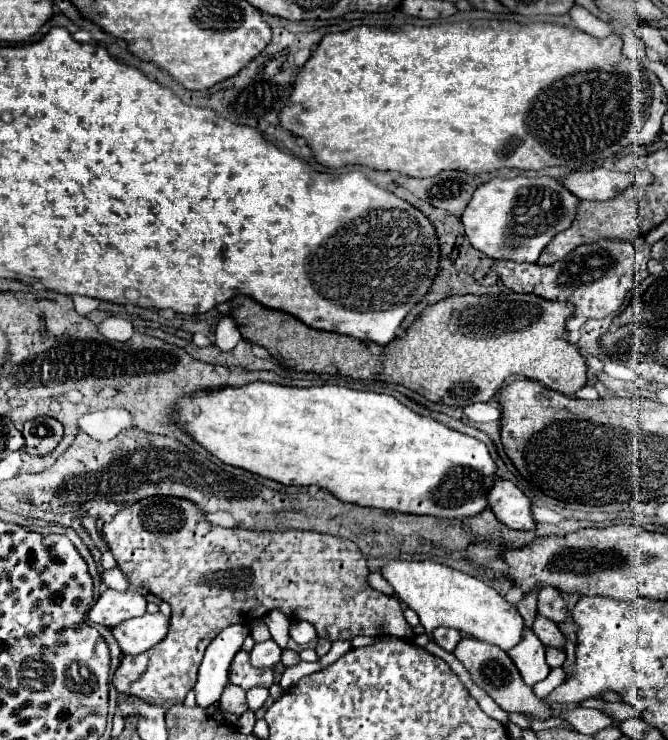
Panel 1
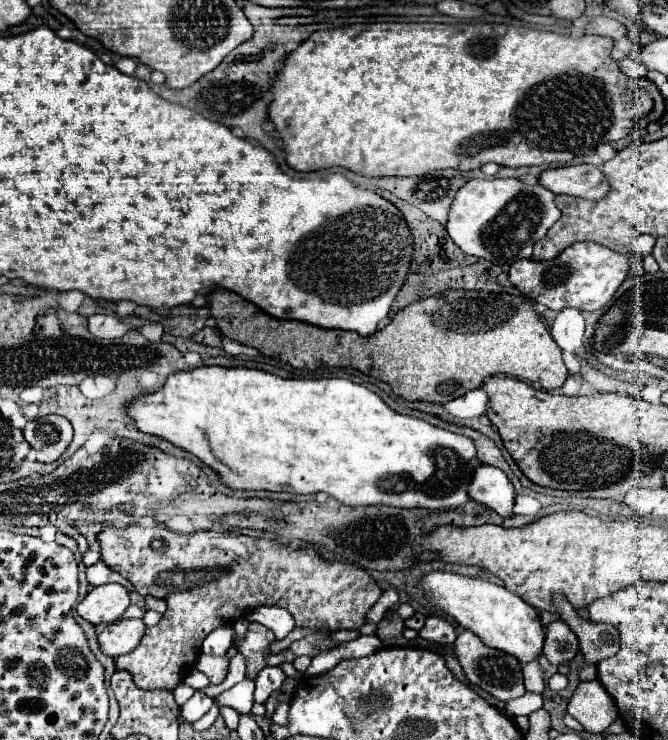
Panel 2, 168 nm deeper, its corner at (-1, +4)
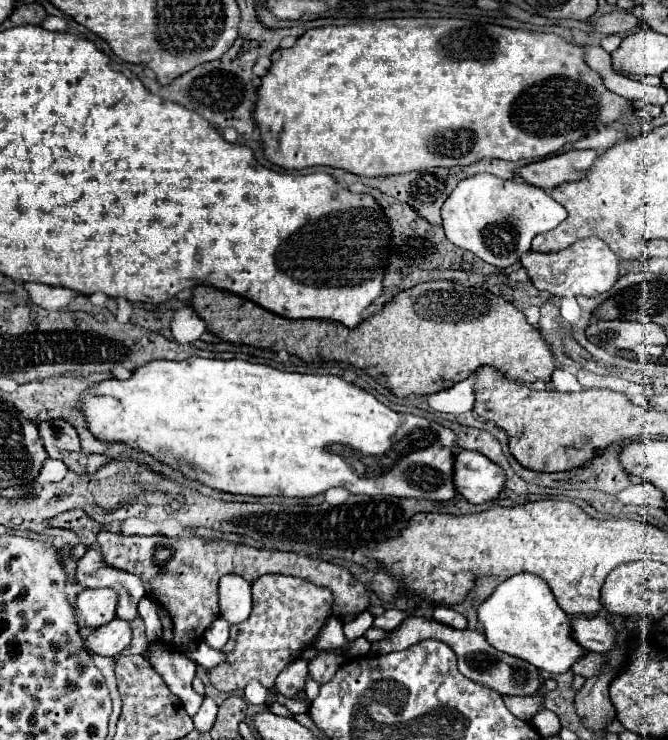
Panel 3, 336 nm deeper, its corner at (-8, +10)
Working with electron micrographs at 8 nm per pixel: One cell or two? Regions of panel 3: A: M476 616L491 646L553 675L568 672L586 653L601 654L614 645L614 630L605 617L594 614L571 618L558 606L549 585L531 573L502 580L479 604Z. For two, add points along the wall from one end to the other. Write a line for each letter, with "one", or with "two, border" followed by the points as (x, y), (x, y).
A: two, border (571, 618), (569, 620), (571, 637), (585, 653)

